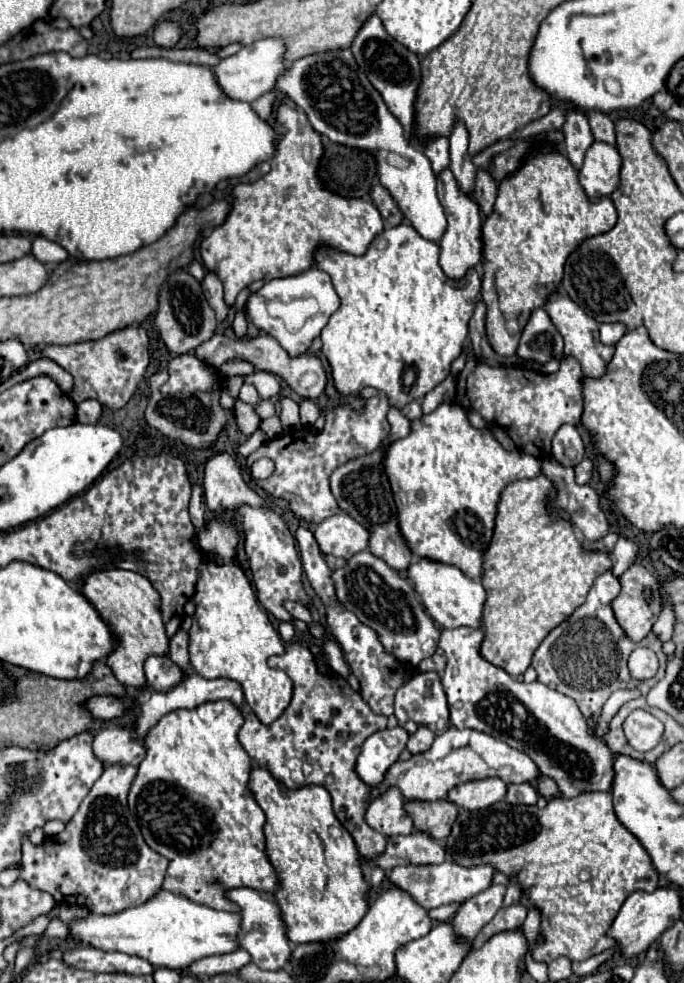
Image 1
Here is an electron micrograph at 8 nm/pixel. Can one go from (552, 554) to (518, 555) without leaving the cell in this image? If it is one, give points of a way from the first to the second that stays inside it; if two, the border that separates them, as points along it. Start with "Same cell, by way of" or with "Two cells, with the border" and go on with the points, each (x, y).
Same cell, by way of (548, 555)

